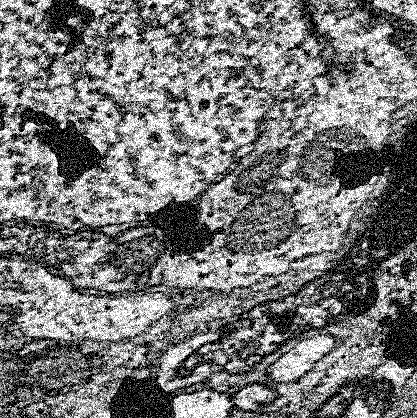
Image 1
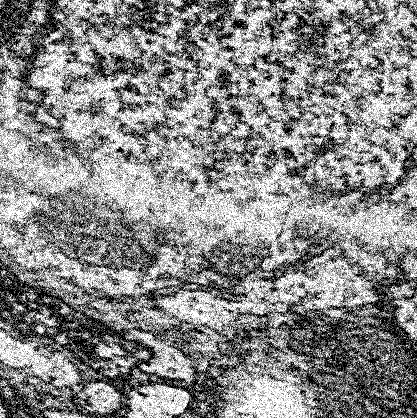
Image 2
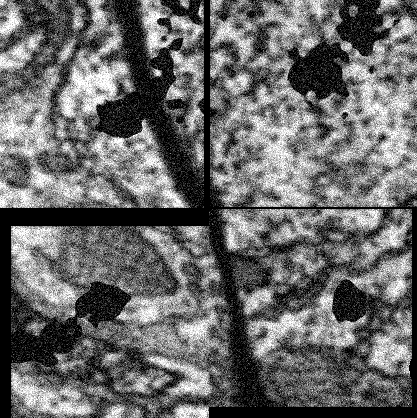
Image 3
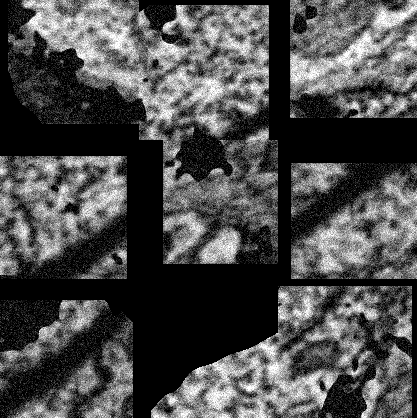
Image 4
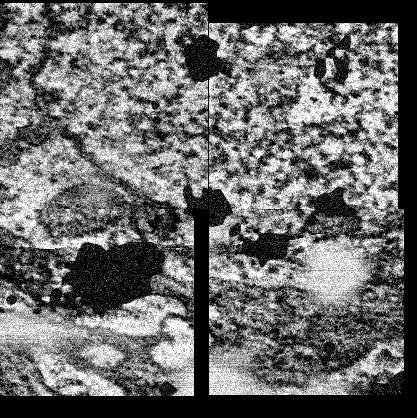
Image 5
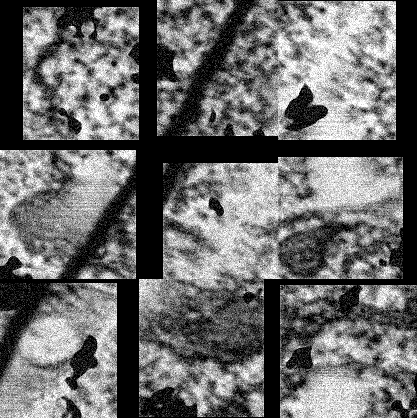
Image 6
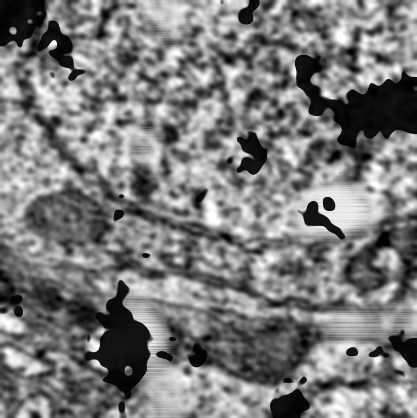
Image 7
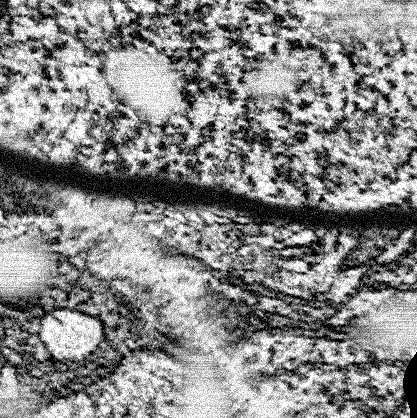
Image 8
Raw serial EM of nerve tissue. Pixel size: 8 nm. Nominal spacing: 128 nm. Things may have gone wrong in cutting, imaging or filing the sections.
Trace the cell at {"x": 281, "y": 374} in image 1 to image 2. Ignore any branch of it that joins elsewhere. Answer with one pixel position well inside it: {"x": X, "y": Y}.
{"x": 50, "y": 367}

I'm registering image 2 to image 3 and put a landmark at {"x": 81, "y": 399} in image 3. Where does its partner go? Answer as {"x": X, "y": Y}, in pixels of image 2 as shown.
{"x": 51, "y": 364}

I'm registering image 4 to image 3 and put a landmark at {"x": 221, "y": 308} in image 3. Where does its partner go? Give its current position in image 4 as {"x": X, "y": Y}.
{"x": 175, "y": 141}

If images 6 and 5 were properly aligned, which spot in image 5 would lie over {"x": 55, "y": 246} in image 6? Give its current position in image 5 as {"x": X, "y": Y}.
{"x": 71, "y": 219}

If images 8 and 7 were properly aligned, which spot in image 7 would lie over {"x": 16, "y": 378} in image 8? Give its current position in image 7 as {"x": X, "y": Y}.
{"x": 50, "y": 384}

